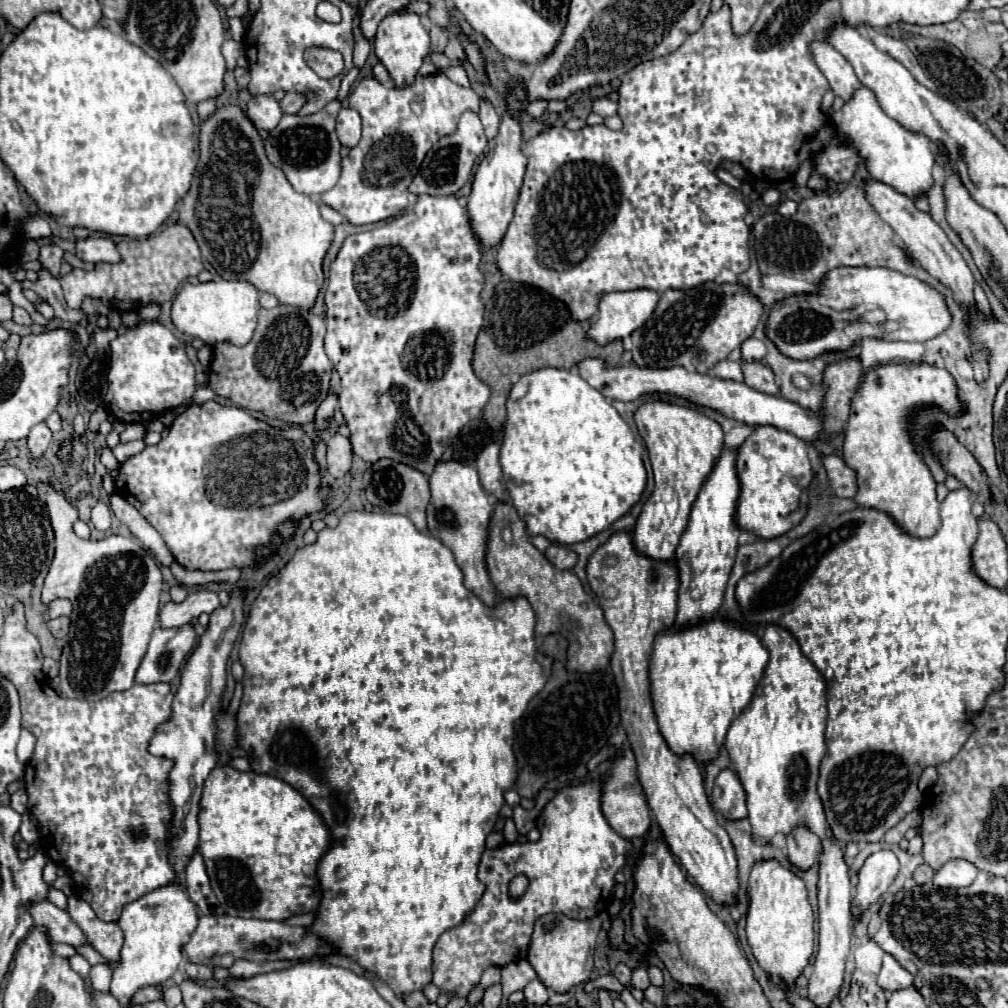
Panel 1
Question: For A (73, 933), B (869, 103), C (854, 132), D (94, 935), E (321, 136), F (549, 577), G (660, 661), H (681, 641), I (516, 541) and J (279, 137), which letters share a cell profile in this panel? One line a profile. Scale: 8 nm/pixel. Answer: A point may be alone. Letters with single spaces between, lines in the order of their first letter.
A
B C
D
E J
F I
G H

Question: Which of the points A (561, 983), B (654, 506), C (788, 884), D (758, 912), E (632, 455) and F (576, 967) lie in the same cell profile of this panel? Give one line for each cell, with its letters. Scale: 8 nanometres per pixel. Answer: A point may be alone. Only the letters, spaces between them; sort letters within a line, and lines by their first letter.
A F
B
C D
E

